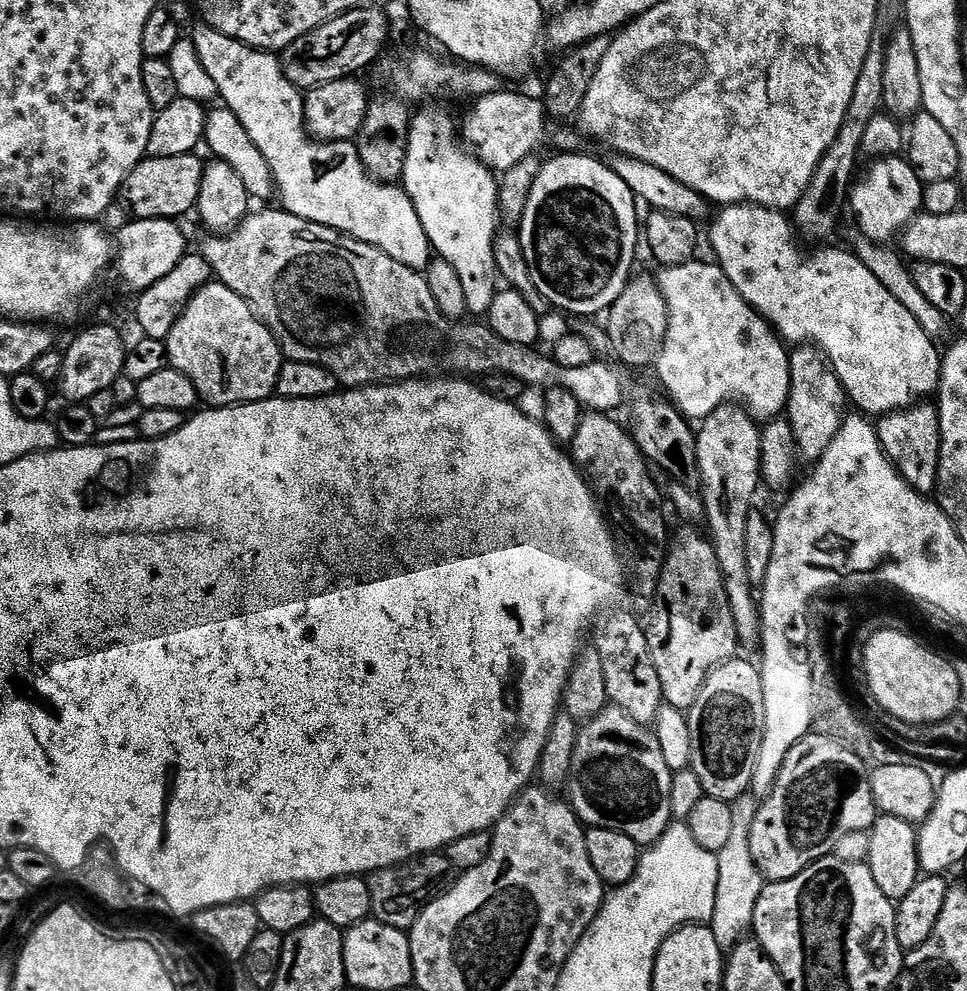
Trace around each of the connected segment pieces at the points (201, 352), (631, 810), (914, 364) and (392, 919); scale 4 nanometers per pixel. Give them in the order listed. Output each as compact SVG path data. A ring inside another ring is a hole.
M209 282L193 294L192 301L184 307L183 314L168 333L167 344L171 367L189 376L197 393L201 397L208 396L207 403L212 406L252 404L256 400L269 399L276 392L278 374L285 361L275 332L257 315L253 305L219 282Z
M609 706L587 721L579 729L576 749L572 759L570 785L572 784L571 807L585 825L593 828L609 828L631 838L635 844L651 846L659 844L664 831L673 823L670 806L670 786L674 773L666 766L664 749L659 739L647 736L645 725L634 722L626 710Z
M751 202L728 204L725 212L710 228L713 248L717 252L720 269L742 294L751 308L755 308L785 341L811 342L824 353L847 399L865 413L887 414L911 408L937 391L940 386L942 352L937 341L922 330L918 318L870 274L870 270L851 251L820 252L809 264L800 264L800 254L792 241L793 225L783 211Z
M425 854L403 864L381 868L371 873L370 887L375 919L381 924L389 924L395 928L411 929L421 919L420 911L423 910L424 903L439 894L440 887L444 883L445 885L449 883L448 875L453 875L453 872L454 869L447 855Z

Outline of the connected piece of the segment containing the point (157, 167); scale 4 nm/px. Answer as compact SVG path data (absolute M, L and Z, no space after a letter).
M199 155L186 156L148 156L141 160L138 166L124 179L122 185L122 197L124 204L133 212L132 216L142 219L168 219L176 220L184 216L188 211L197 207L200 199L200 183L204 173L205 161L199 160Z

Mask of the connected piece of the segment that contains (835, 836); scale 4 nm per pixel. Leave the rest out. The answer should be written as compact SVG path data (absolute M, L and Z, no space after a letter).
M819 734L804 736L797 744L799 744L800 748L795 745L793 747L796 749L796 752L790 750L792 756L786 754L788 760L782 762L781 770L777 775L776 781L773 782L772 791L765 797L759 807L757 807L754 826L750 830L750 850L754 854L754 862L759 866L761 872L764 873L769 881L794 878L794 874L798 874L804 868L808 868L815 860L821 860L824 856L833 855L843 845L846 834L871 829L877 818L878 796L877 793L876 796L872 793L872 780L868 777L868 768L864 765L863 758L856 753L859 751L855 747L845 744L842 740L836 740L832 736L822 736Z

